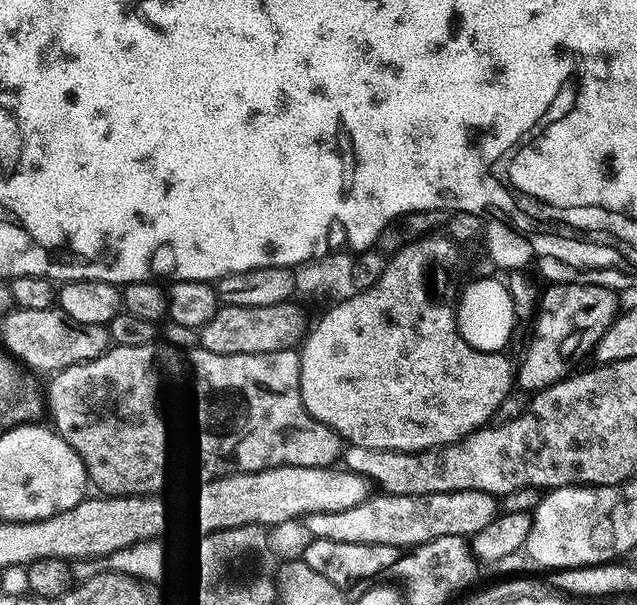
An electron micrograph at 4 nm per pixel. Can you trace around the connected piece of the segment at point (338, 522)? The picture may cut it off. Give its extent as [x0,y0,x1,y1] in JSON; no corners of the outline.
[303,490,498,550]

